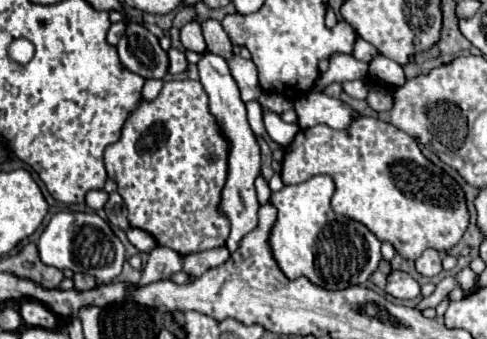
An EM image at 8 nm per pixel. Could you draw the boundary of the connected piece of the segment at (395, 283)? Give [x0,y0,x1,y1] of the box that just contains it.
[386,271,420,299]

